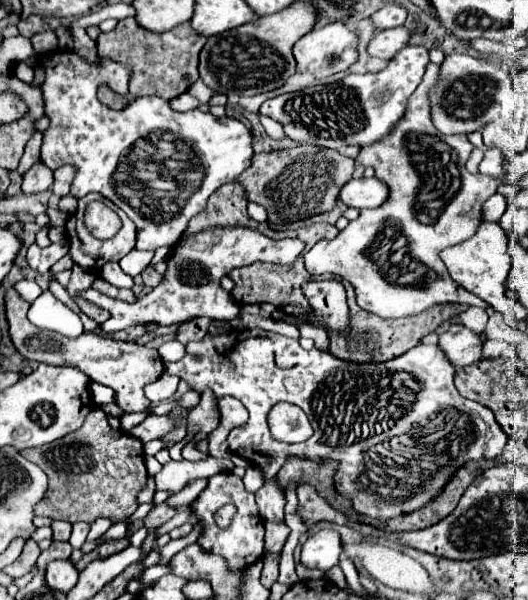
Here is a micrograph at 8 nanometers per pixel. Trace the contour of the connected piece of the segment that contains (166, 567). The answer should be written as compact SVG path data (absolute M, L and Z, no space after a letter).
M160 564L160 566L146 568L140 580L144 580L144 582L154 582L154 580L160 580L162 576L166 576L166 574L172 574L172 568L170 568L170 564Z

